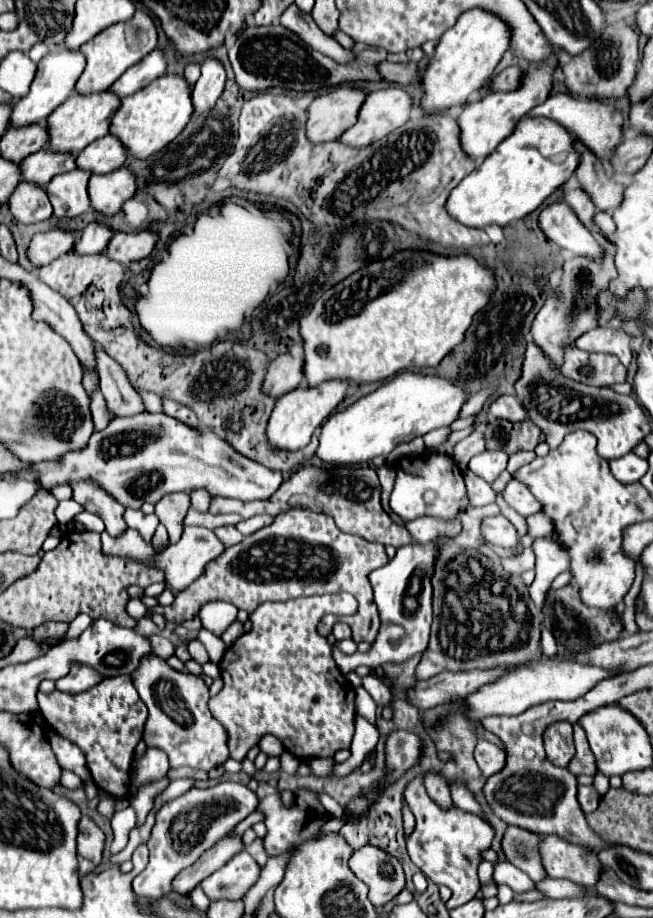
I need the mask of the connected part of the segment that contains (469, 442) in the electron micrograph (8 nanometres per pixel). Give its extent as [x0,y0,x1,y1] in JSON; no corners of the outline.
[454,430,486,466]

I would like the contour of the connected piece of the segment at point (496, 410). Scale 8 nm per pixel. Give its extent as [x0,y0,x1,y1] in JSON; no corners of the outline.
[490,396,528,422]

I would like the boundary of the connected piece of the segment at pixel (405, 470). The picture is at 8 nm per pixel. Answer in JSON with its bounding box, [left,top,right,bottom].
[390,454,466,522]

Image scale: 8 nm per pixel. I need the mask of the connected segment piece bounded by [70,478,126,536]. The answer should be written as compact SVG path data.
M88 478L82 482L70 482L70 488L72 488L72 498L76 502L80 502L88 512L98 514L104 520L106 532L118 536L126 530L126 522L122 518L124 506L118 504L118 500L112 494L106 494L106 490L98 486L98 482L90 482Z

